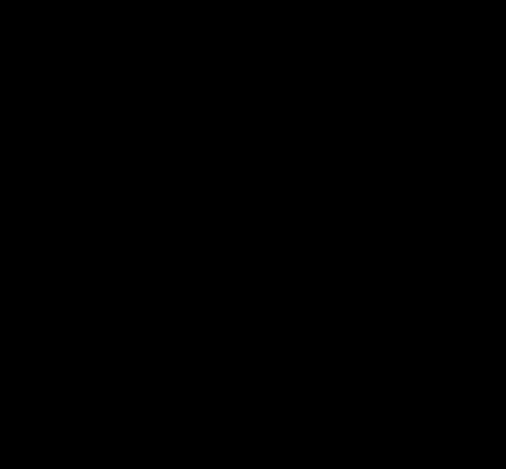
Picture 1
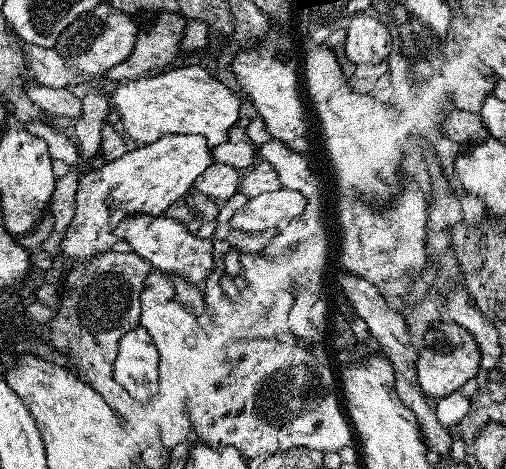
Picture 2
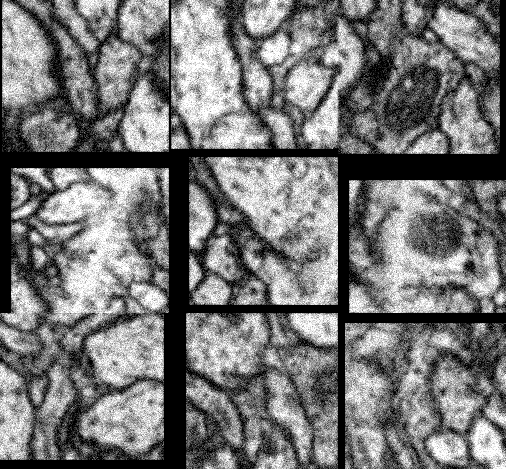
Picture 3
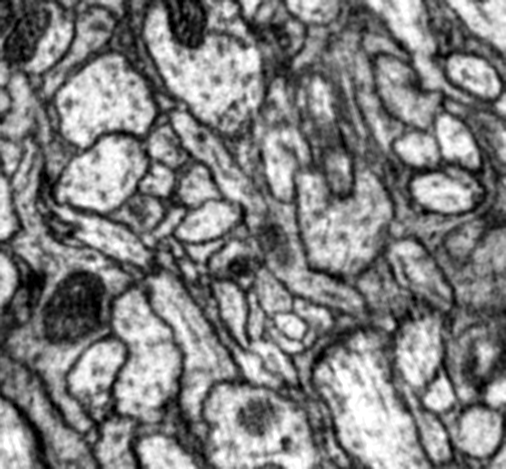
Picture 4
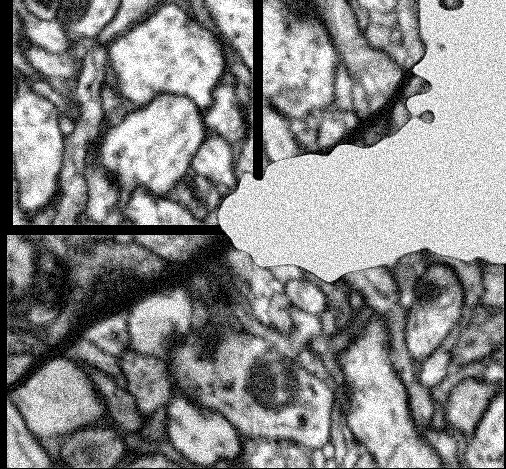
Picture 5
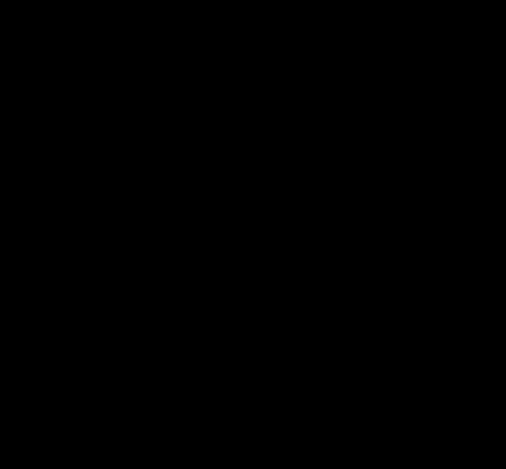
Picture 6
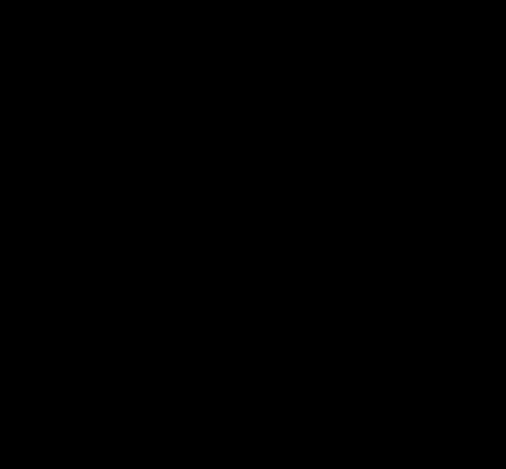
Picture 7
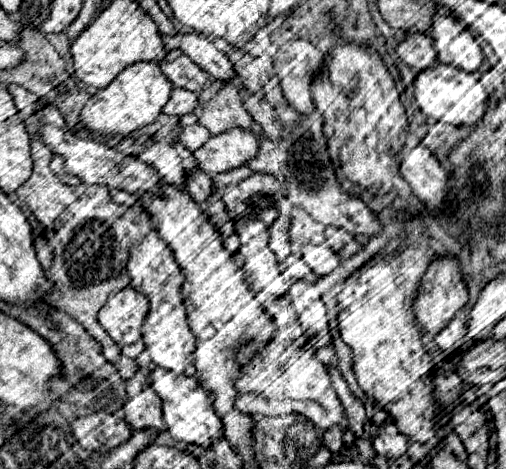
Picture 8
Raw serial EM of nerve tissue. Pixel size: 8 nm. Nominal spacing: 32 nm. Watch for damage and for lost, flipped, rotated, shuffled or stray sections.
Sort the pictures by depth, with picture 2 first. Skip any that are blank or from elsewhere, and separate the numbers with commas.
2, 5, 3, 4, 8

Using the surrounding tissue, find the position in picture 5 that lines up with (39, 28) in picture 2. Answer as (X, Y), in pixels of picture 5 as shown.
(43, 1)

